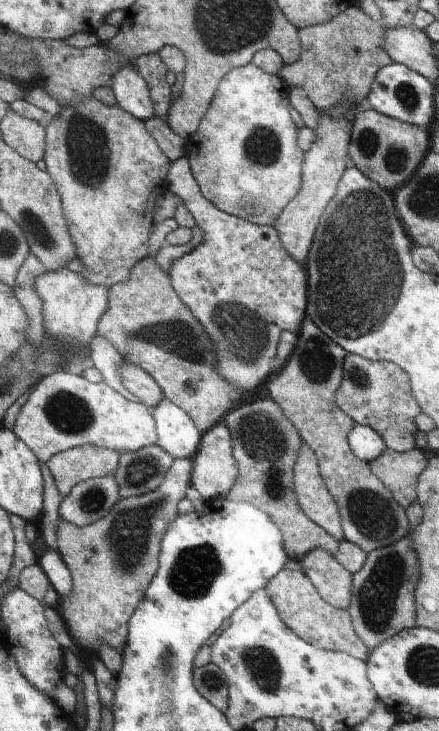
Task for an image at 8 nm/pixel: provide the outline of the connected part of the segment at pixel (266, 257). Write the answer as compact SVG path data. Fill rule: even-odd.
M163 120L162 125L154 129L153 138L158 144L158 147L162 150L162 153L164 153L164 155L171 161L171 167L169 168L166 180L169 190L181 200L182 204L188 207L188 210L193 214L197 227L202 231L201 243L197 247L194 247L192 252L187 252L183 257L172 261L169 268L169 278L171 279L173 289L176 291L181 302L184 303L193 316L200 321L201 326L204 327L205 333L208 333L208 336L210 337L210 342L213 344L217 354L215 357L217 362L215 363L215 368L213 370L218 371L218 376L227 380L228 383L232 383L241 394L243 392L252 392L252 390L254 390L254 388L256 388L262 381L264 382L264 380L267 380L269 373L271 372L269 363L272 358L277 356L277 346L281 339L281 334L284 331L298 334L300 325L307 316L307 274L305 272L305 267L299 262L296 262L287 253L287 250L284 248L284 245L281 244L278 233L273 226L254 224L239 216L225 213L202 196L200 187L192 174L189 158L186 156L186 139L178 136L178 134L174 134L166 121Z

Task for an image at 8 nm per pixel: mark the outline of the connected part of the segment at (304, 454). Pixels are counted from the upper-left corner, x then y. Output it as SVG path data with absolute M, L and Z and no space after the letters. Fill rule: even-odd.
M304 442L293 468L293 483L300 510L314 523L327 530L338 542L344 540L334 497L321 477L316 454Z

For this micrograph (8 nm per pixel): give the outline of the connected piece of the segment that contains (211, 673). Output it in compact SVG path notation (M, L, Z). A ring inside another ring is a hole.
M214 663L193 669L193 683L196 690L220 712L228 708L229 692L225 674Z

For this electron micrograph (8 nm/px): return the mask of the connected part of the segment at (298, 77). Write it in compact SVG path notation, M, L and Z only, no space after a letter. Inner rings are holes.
M354 3L330 22L299 29L301 42L298 66L282 68L280 78L291 87L300 87L310 102L324 110L348 99L354 106L366 106L367 94L378 71L393 60L384 50L385 30Z

